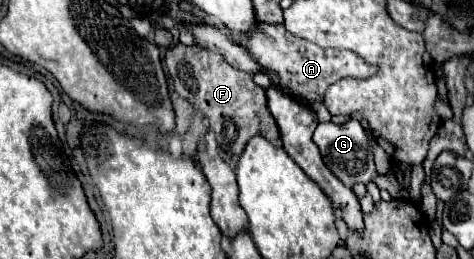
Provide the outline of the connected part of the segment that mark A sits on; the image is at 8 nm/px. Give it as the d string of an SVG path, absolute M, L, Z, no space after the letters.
M261 24L255 32L251 34L243 34L243 38L239 34L233 34L237 42L245 44L245 48L259 60L259 64L263 68L275 70L281 78L281 84L285 88L291 88L293 92L301 94L305 100L309 102L321 102L325 90L345 78L345 76L353 76L353 78L365 78L365 76L373 76L375 68L365 64L365 60L361 60L361 56L357 56L355 52L349 50L333 50L333 48L317 48L315 44L309 44L307 40L301 40L293 34L289 34L283 26L273 26L273 24Z

